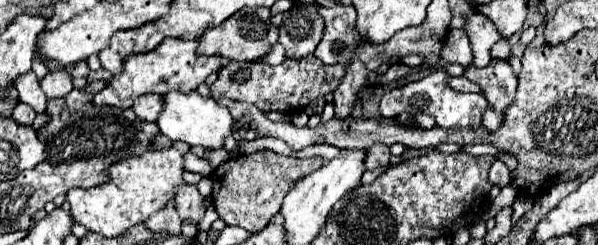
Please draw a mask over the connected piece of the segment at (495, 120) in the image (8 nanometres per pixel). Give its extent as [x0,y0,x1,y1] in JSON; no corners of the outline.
[463,60,517,130]

